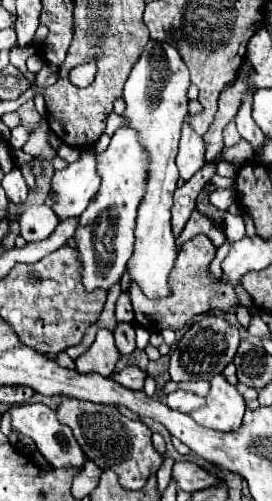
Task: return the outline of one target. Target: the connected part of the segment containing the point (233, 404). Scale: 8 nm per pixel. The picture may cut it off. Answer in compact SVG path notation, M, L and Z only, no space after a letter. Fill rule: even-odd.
M223 374L211 378L211 390L205 398L205 406L189 412L189 416L205 428L217 432L233 432L241 426L245 414L245 398L229 384Z

